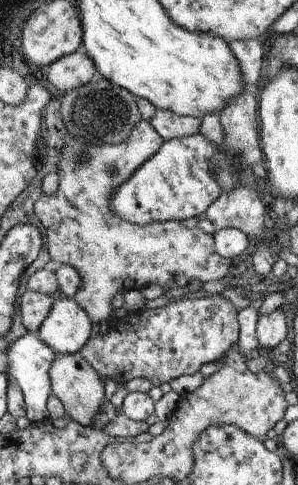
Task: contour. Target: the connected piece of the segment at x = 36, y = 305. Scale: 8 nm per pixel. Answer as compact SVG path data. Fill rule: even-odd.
M26 290L21 299L21 321L32 333L37 334L40 325L49 316L56 299L44 293Z

